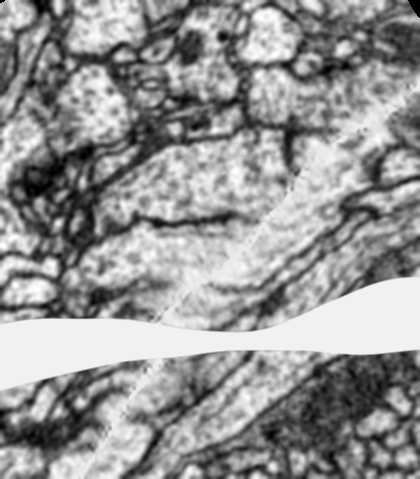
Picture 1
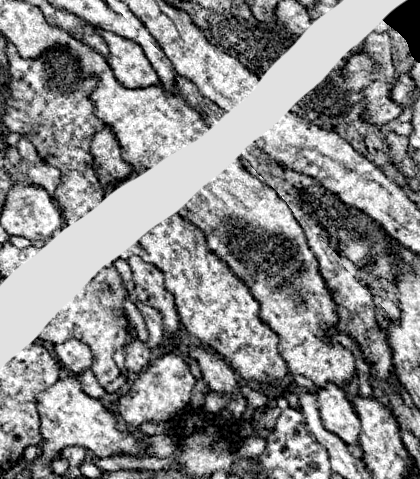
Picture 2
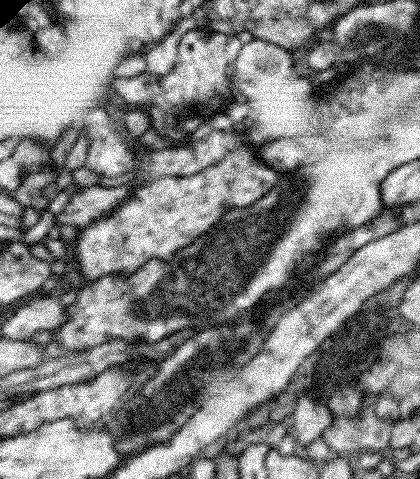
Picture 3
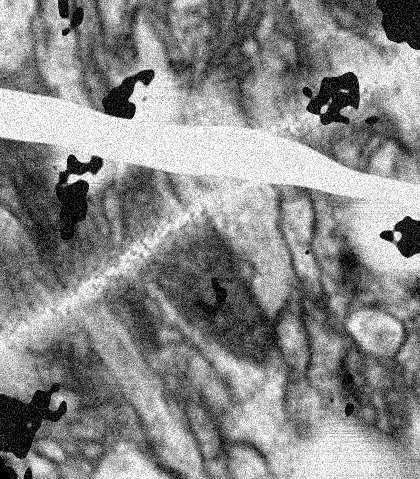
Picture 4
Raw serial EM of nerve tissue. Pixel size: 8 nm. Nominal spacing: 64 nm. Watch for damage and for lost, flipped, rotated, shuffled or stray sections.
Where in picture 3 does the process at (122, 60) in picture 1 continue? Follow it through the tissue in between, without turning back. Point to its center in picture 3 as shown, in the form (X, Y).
(131, 67)

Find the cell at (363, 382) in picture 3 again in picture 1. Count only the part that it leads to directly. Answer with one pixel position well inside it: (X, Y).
(381, 420)

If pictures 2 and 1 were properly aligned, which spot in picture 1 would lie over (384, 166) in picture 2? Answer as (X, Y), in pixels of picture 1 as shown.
(243, 432)

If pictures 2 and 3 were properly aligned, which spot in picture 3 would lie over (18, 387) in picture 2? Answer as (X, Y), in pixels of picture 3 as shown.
(135, 0)

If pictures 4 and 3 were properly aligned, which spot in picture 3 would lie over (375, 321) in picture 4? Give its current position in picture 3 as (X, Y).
(245, 73)

